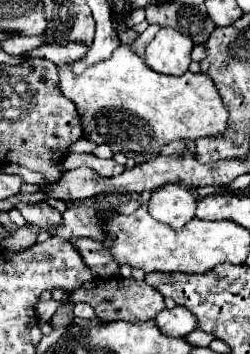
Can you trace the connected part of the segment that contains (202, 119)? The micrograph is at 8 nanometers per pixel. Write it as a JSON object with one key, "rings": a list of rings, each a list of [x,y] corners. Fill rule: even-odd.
{"rings":[[[118,46],[108,60],[86,68],[82,76],[74,76],[72,66],[64,66],[60,80],[62,94],[76,102],[82,114],[88,138],[134,158],[138,164],[160,156],[160,150],[174,140],[212,138],[226,130],[228,110],[210,76],[158,74],[138,58],[132,46]]]}

